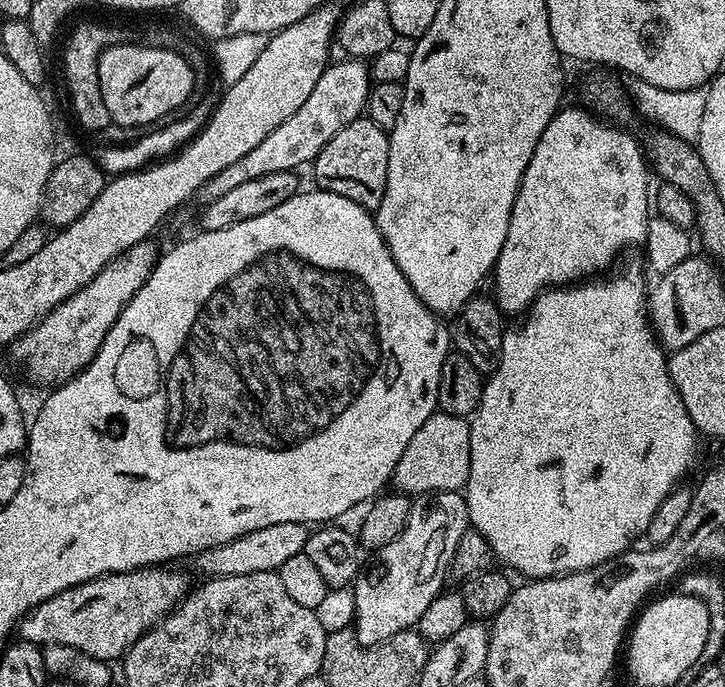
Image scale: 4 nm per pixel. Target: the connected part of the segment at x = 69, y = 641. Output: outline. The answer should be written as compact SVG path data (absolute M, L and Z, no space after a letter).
M153 566L150 568L138 568L135 572L111 572L109 576L99 576L97 580L90 580L87 584L79 584L74 586L70 590L62 590L62 594L58 594L54 598L50 598L46 602L39 604L37 608L33 608L31 613L24 617L18 625L18 636L22 640L31 640L32 643L41 646L49 644L61 644L64 647L73 647L74 650L84 652L86 655L93 656L94 659L114 662L114 660L119 661L123 657L124 653L128 651L129 648L134 646L134 642L138 642L138 638L142 638L144 632L148 632L155 626L159 624L185 596L188 595L190 591L190 583L180 572L171 572L171 567L168 566Z

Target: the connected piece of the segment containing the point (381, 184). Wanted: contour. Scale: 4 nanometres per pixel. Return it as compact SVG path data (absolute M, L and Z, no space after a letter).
M361 118L350 122L342 130L338 130L338 134L334 134L334 138L330 138L330 142L326 142L326 146L323 150L316 155L314 161L314 169L315 168L315 187L317 189L325 192L333 192L342 198L350 198L350 202L358 202L358 206L369 210L375 210L382 202L382 194L386 194L388 132L378 127L376 123L367 118Z

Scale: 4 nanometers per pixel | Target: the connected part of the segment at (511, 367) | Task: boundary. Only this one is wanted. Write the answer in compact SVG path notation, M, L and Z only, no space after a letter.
M636 264L630 265L628 272L612 275L540 293L523 313L524 321L517 328L509 327L505 331L502 358L485 379L482 398L470 417L470 478L462 489L469 525L490 542L493 557L499 563L501 560L505 569L517 568L524 578L544 580L547 576L563 576L565 572L581 572L629 551L637 543L635 540L647 533L654 510L658 510L673 488L683 481L680 479L687 474L696 456L698 433L670 378L668 356L648 319L644 276Z

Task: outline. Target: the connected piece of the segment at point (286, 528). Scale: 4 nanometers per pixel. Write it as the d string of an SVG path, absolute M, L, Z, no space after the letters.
M278 522L278 526L262 526L262 530L250 530L250 534L242 534L222 546L196 553L194 563L197 570L205 572L203 575L208 578L279 572L282 562L304 551L309 533L309 525L298 522Z

